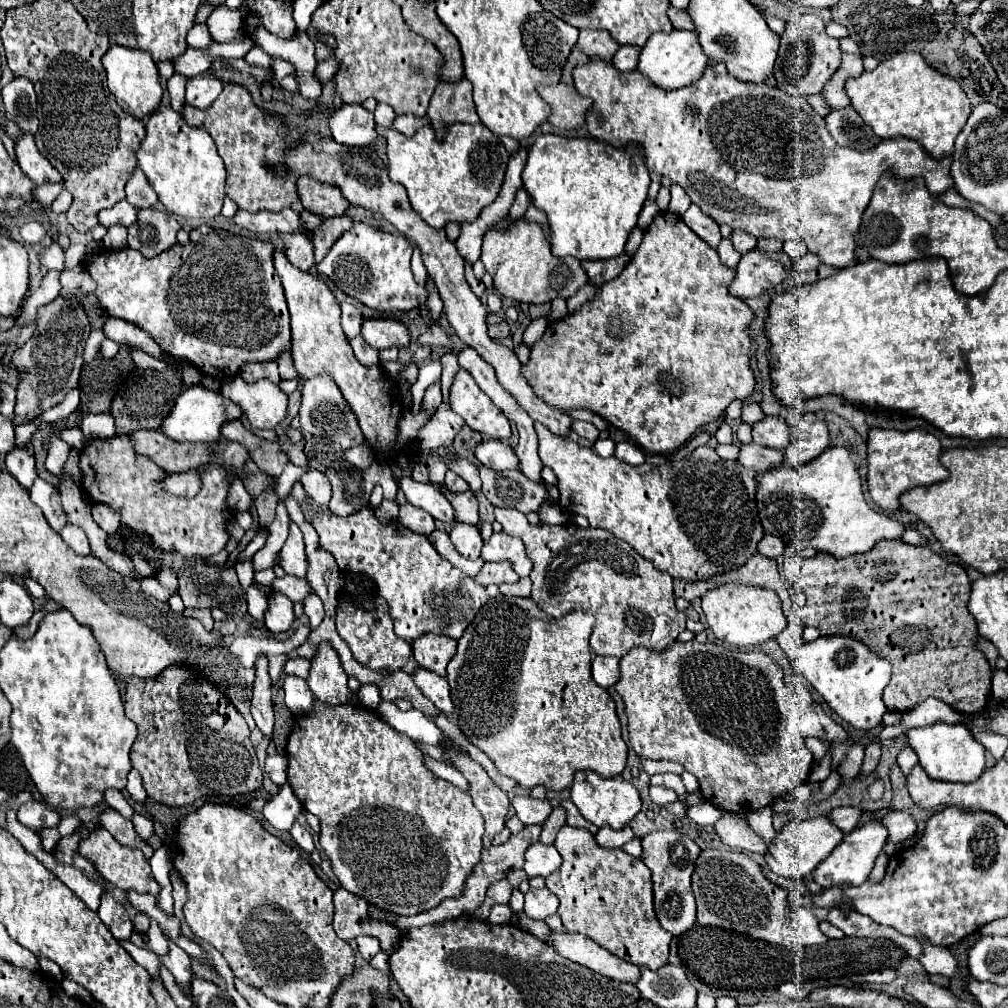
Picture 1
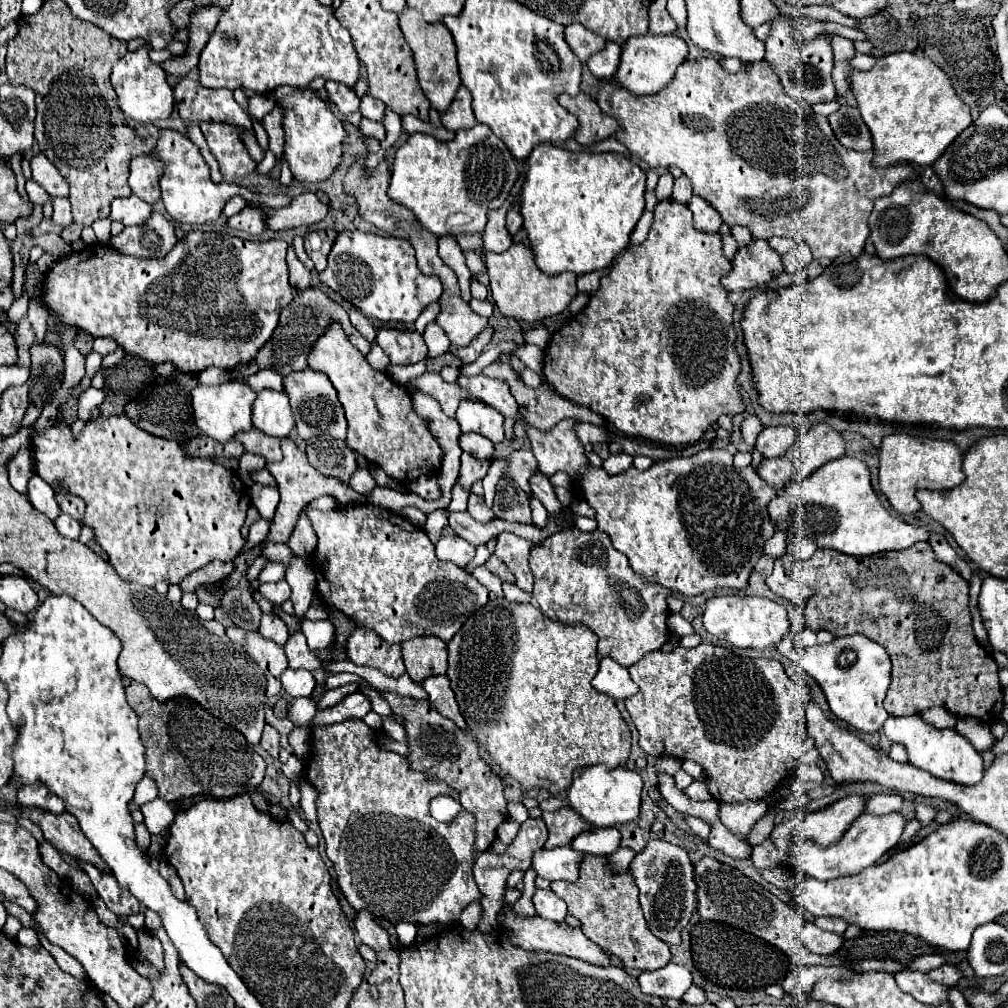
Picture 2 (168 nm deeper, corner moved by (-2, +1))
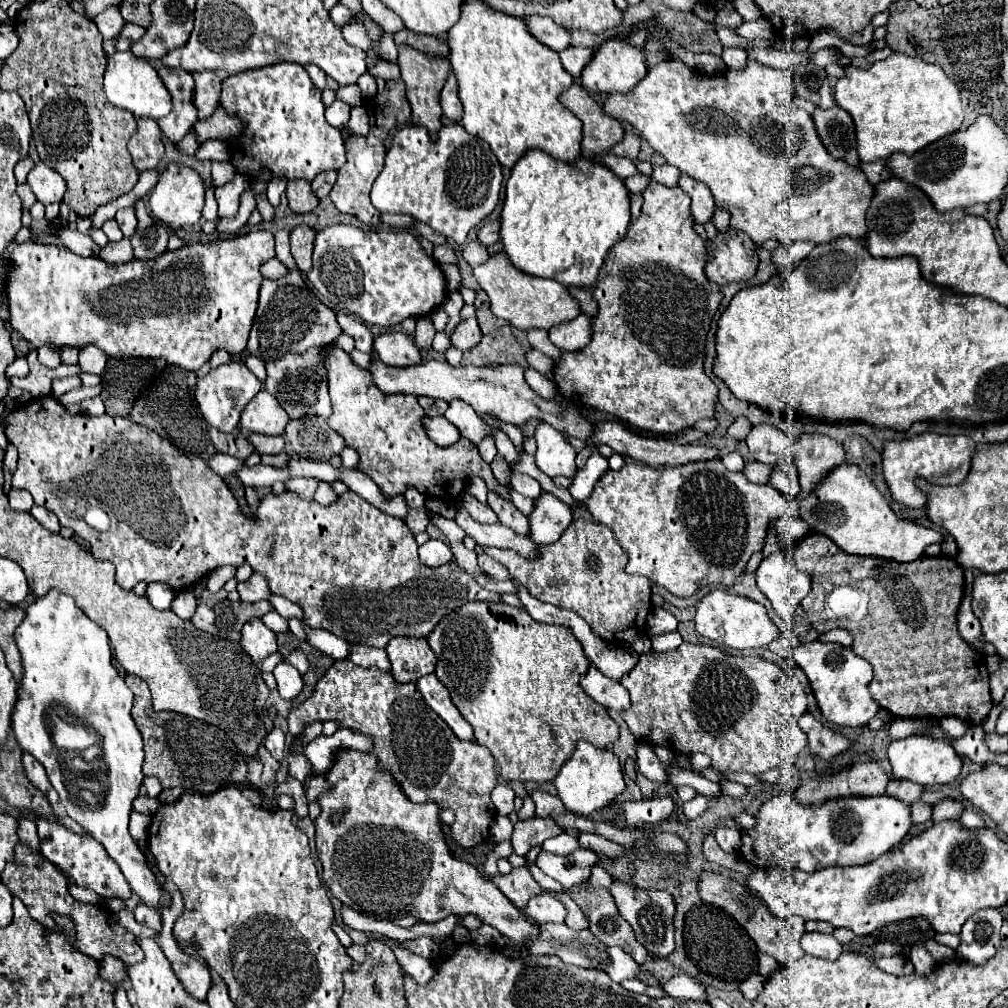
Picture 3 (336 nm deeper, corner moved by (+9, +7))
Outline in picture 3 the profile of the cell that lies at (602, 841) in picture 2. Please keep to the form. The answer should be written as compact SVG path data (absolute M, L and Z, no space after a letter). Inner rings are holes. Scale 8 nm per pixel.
M567 831L567 833L561 833L561 835L553 837L553 839L547 839L541 845L541 849L547 851L547 853L553 853L553 855L569 855L571 851L577 851L579 849L577 833Z

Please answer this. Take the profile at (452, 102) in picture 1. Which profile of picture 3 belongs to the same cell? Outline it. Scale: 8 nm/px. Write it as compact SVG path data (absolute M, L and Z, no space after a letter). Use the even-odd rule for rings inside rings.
M449 73L449 79L441 91L441 109L443 115L453 119L453 121L461 121L463 119L463 103L459 99L459 91L457 91L457 79L453 73Z

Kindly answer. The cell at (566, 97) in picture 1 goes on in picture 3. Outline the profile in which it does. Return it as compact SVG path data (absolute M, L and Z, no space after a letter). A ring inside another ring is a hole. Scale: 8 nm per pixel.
M571 85L561 93L559 101L583 123L583 157L599 157L603 151L609 151L623 139L623 125L617 119L605 115L605 111L581 85Z

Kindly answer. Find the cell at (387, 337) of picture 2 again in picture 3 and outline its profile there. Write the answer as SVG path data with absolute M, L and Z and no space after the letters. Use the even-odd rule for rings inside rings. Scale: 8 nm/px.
M387 333L375 337L377 357L391 367L411 367L421 363L421 353L413 339L405 333Z

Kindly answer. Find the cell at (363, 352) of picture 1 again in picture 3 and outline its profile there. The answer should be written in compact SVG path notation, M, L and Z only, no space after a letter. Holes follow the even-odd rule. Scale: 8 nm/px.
M291 267L287 275L279 277L279 279L263 279L261 283L261 291L259 291L259 307L255 313L255 321L253 321L253 329L251 329L251 337L247 343L247 351L263 361L273 361L279 359L285 353L303 353L309 347L317 347L317 345L329 345L333 343L337 337L341 335L341 327L337 325L335 319L335 311L329 309L327 305L323 305L313 291L307 287L303 275L299 269Z

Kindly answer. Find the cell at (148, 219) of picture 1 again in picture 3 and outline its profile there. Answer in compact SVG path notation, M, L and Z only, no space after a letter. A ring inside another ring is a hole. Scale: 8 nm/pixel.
M143 199L135 201L135 211L137 211L137 231L131 237L131 245L135 251L135 259L153 259L161 253L167 251L167 239L169 239L169 229L159 227L153 223L149 217Z

